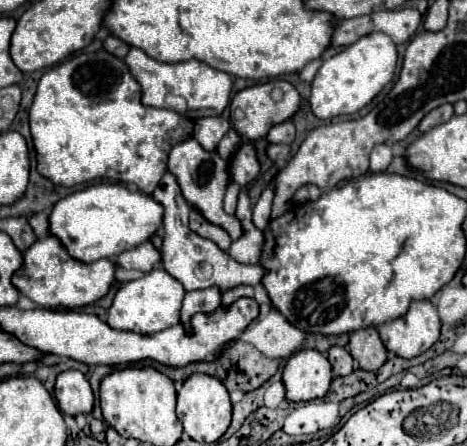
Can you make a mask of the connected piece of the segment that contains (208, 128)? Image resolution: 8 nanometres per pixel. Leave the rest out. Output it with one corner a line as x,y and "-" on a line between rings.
201,117
195,121
193,137
199,141
199,145
205,151
215,151
223,135
229,131
231,123
223,117

